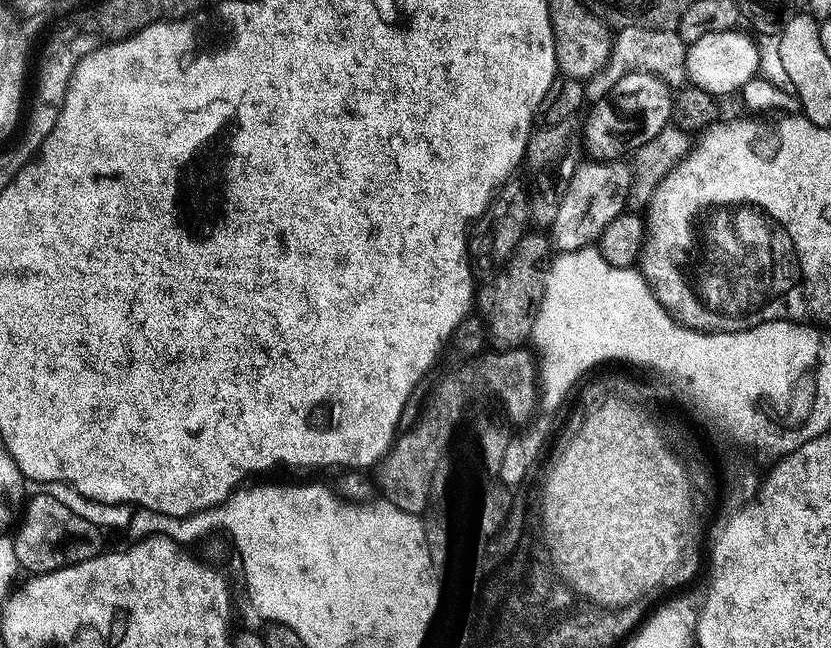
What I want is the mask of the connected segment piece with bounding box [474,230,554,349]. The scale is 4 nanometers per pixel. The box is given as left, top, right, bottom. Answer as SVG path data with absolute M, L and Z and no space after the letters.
M535 230L529 231L497 271L501 272L493 280L486 281L481 288L479 285L474 304L484 322L487 339L491 343L493 340L497 349L521 347L531 337L553 255L549 237L545 233L543 236Z

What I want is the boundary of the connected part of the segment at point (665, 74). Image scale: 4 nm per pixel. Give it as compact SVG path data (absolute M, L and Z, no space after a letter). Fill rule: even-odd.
M630 26L619 29L615 33L610 58L594 75L589 76L584 84L584 94L589 101L600 100L618 82L618 78L626 78L631 72L645 72L662 78L669 88L675 90L687 81L686 54L688 45L676 30L650 30L642 26Z

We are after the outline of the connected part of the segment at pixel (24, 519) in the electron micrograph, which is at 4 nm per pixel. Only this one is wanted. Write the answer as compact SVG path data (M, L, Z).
M38 494L29 502L27 499L15 528L11 541L17 567L31 575L53 572L69 564L88 560L97 555L102 546L99 544L100 536L96 533L99 531L87 521L74 516L59 497L54 498L50 494Z

